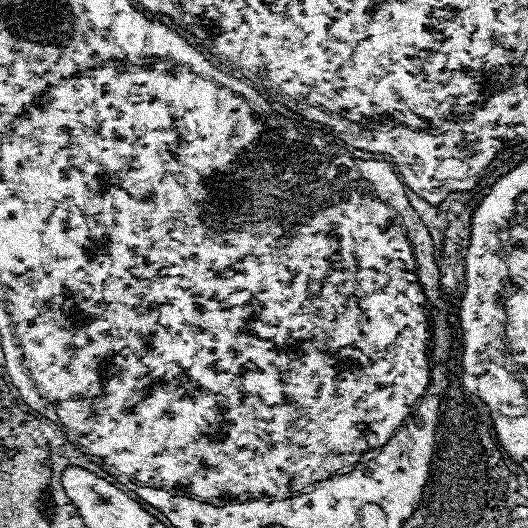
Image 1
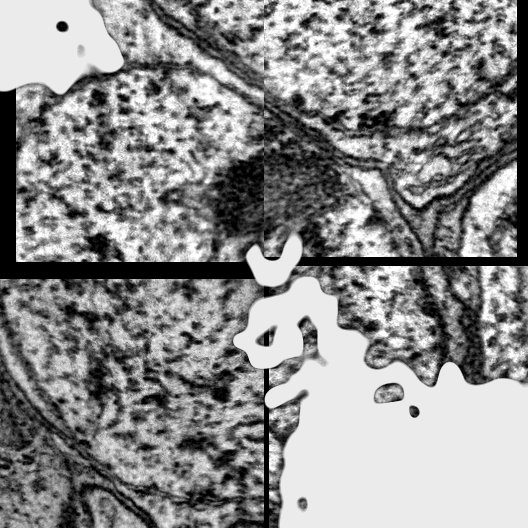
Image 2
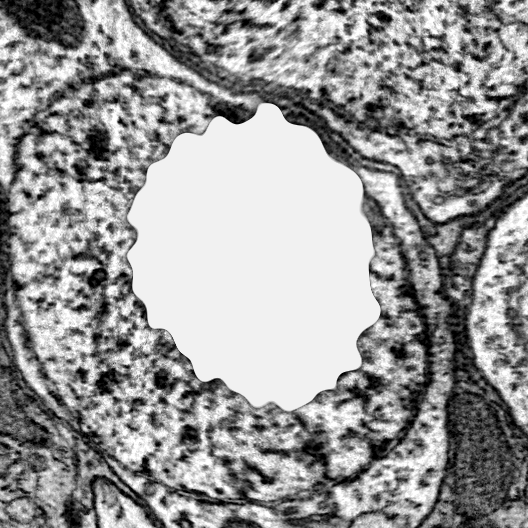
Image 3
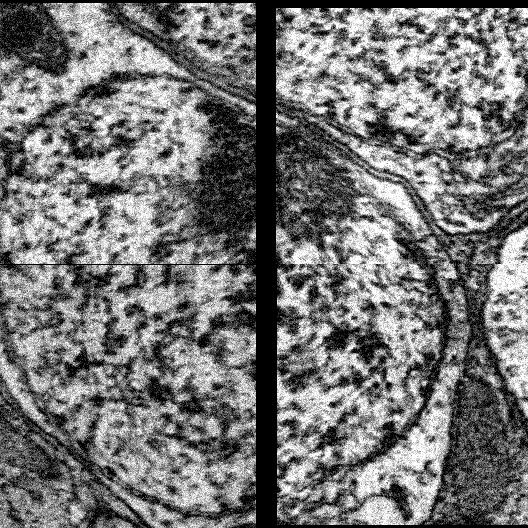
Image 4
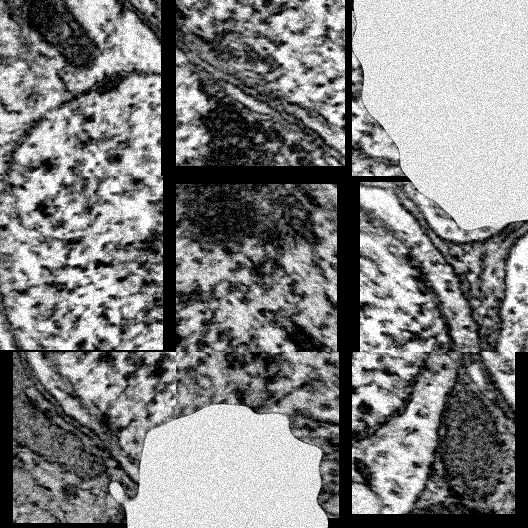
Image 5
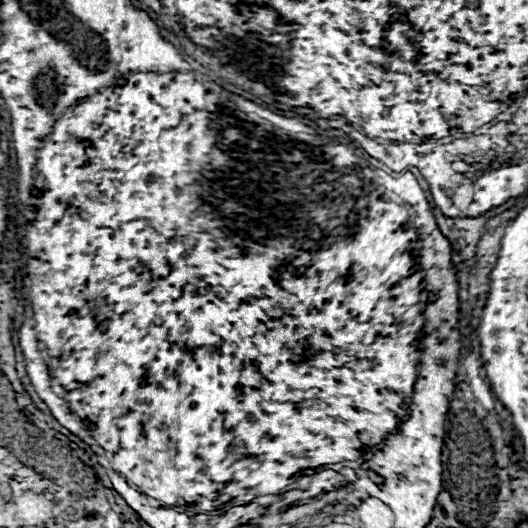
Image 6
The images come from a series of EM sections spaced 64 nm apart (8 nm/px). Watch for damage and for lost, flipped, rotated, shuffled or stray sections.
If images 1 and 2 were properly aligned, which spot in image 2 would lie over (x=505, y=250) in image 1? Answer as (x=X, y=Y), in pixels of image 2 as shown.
(x=490, y=245)

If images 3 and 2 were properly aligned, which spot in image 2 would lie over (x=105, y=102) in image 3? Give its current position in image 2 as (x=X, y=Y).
(x=120, y=101)

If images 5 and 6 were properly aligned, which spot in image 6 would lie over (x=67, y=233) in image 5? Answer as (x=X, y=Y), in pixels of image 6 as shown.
(x=89, y=228)

